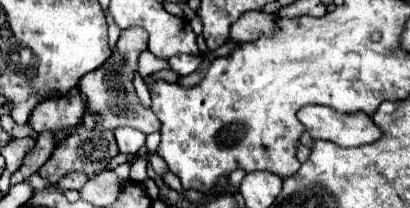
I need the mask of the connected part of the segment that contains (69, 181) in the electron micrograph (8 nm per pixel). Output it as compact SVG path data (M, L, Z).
M72 173L72 175L66 175L66 177L58 183L58 187L60 187L62 191L66 191L66 189L76 189L76 191L80 191L86 181L88 181L88 177L86 177L84 173Z

